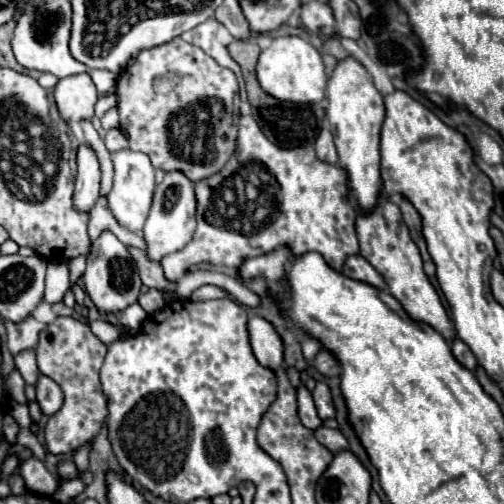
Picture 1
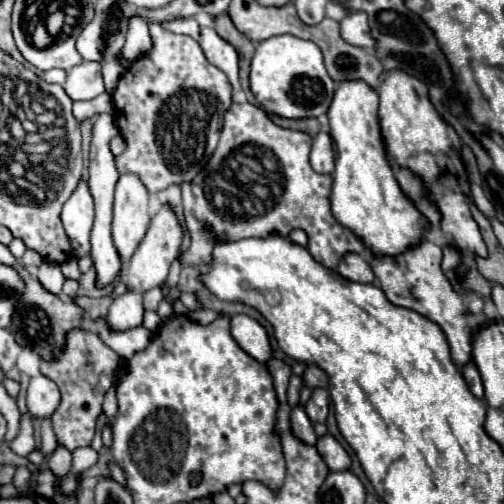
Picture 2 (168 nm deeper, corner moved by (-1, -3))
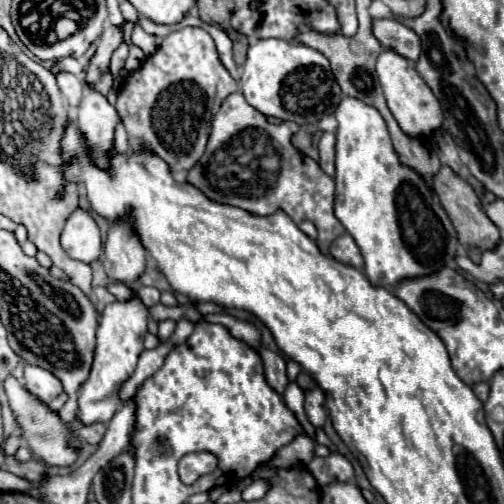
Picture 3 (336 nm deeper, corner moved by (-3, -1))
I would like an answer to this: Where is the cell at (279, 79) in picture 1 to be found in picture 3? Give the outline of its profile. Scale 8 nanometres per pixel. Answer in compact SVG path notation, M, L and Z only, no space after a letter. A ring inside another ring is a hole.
M264 38L264 40L254 42L248 48L248 58L244 62L240 82L242 82L244 98L248 100L250 106L260 110L264 116L272 116L272 118L280 118L280 120L292 120L296 124L316 124L324 116L334 114L334 110L340 102L340 96L342 96L342 90L340 90L340 86L334 80L334 74L330 70L328 58L324 58L324 54L320 54L318 50L312 50L306 44L288 42L284 38Z

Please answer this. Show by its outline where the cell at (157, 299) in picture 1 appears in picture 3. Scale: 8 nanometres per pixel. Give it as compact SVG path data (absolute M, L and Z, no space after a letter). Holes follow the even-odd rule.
M142 286L142 288L138 288L138 294L140 294L142 302L144 302L148 308L152 308L154 304L158 304L158 302L160 302L160 292L158 292L156 288Z

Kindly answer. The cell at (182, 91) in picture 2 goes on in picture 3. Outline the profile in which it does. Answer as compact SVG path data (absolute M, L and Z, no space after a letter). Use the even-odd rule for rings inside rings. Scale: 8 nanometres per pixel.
M202 28L170 32L142 66L126 76L118 92L116 110L126 126L130 150L152 150L168 162L172 174L190 170L204 154L212 118L220 102L238 90L236 80L222 66L210 34Z

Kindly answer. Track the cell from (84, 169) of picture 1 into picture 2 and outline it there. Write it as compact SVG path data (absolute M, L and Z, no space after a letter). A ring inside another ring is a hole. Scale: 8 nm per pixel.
M80 180L78 188L62 208L62 224L76 258L90 256L90 230L94 224L94 200L86 182Z

